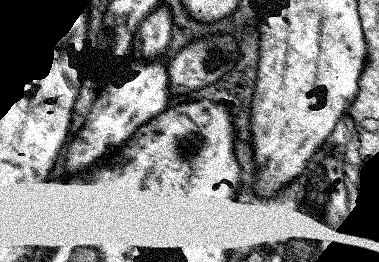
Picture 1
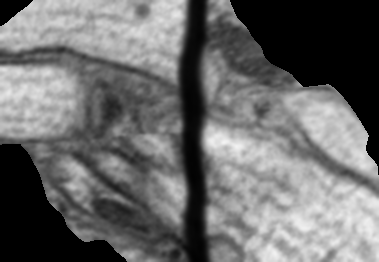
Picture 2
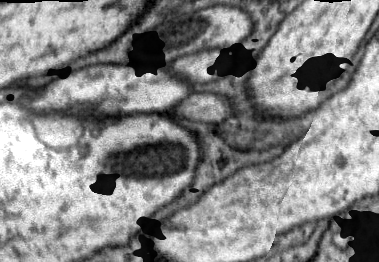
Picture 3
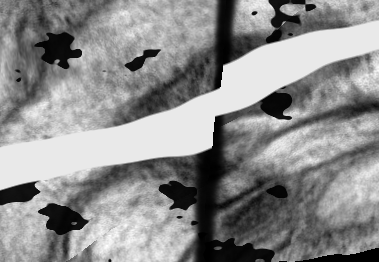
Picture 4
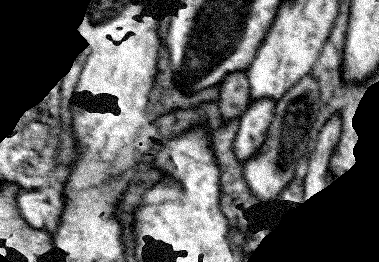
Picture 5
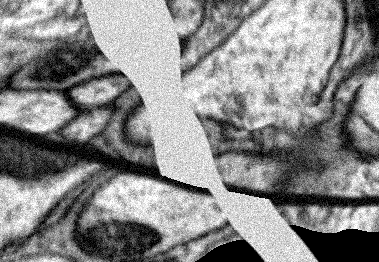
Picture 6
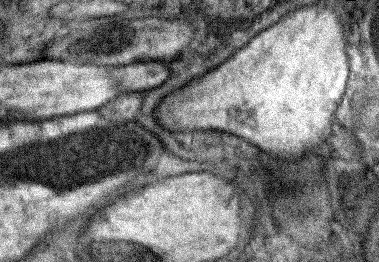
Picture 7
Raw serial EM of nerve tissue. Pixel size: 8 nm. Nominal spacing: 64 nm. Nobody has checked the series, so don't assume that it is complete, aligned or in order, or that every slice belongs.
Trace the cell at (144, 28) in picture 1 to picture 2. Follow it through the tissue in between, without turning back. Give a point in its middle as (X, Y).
(112, 166)

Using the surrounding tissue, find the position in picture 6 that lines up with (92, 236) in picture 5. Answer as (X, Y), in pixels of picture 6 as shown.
(354, 139)

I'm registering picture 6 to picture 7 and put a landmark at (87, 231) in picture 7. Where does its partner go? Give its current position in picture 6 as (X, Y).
(73, 215)

